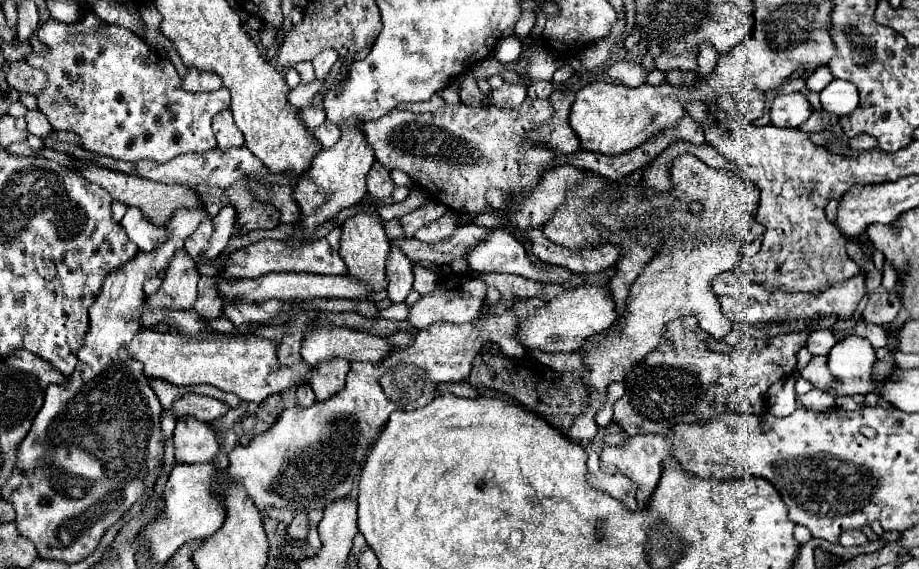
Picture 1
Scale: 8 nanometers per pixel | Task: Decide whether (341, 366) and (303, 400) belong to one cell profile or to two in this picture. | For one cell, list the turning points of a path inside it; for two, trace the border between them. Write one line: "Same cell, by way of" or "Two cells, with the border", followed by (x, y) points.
Two cells, with the border (307, 381), (308, 384), (310, 384), (310, 386), (312, 387), (312, 390), (314, 391), (317, 401)

